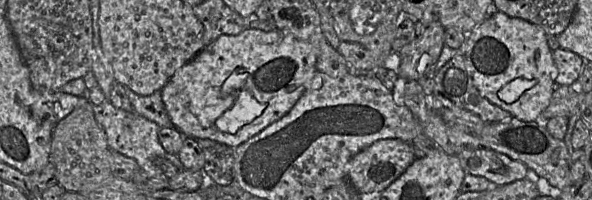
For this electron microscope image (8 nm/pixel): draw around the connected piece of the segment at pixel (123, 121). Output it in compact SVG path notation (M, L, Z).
M110 101L93 105L92 110L97 123L103 128L109 148L127 157L134 159L141 170L151 177L162 176L162 171L155 166L154 160L158 157L166 158L166 152L159 142L160 127L153 121L146 119L135 111L128 112L116 108Z

